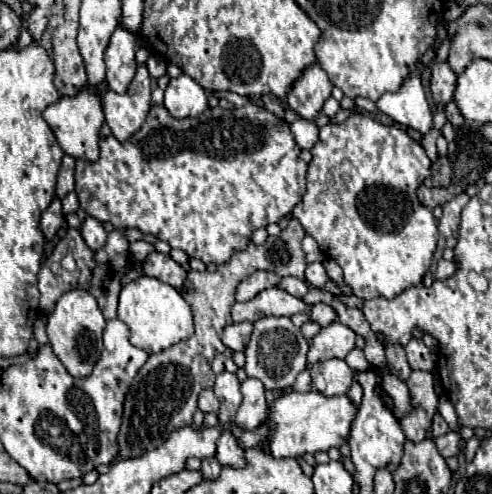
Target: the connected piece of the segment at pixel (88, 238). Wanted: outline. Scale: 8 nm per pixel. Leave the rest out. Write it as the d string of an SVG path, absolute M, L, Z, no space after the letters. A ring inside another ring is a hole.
M88 217L84 223L82 223L82 229L80 229L86 245L92 249L92 251L100 251L104 245L106 245L106 231L102 227L100 221L96 221L94 217Z

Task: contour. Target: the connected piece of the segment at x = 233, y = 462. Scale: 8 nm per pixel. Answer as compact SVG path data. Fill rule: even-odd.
M224 431L222 437L218 439L216 459L220 461L222 467L232 467L232 469L242 469L242 467L246 467L244 451L236 445L234 437L232 437L228 431Z

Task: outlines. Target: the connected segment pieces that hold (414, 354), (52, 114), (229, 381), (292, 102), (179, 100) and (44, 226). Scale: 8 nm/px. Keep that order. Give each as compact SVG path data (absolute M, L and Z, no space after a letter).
M412 339L406 345L406 357L408 357L408 365L412 369L420 369L420 371L434 371L436 367L436 359L430 353L430 349L420 341L420 339Z
M106 83L100 85L100 91L94 93L90 87L84 87L76 97L62 97L58 103L50 105L42 115L50 129L54 131L58 145L62 151L74 159L84 159L84 161L96 161L98 159L98 133L100 125L104 123L104 113L102 113L102 103L100 95L106 89Z
M220 373L214 383L214 393L222 401L222 409L218 415L220 423L228 423L234 419L240 403L242 403L242 393L240 393L240 381L234 373Z
M318 63L308 65L300 77L292 83L286 103L302 119L316 119L322 113L324 101L332 93L332 83Z
M182 73L180 77L170 79L166 87L166 103L164 107L172 117L196 117L208 109L208 93L196 83L190 75Z
M54 199L54 201L50 203L50 207L42 213L42 219L40 219L40 229L42 229L46 241L50 241L50 239L56 235L56 231L58 231L60 225L62 225L62 221L64 221L64 215L62 215L60 199Z

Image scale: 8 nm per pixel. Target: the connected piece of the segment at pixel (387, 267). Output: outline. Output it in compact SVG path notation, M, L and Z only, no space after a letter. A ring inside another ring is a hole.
M352 115L348 117L344 123L330 123L330 125L324 125L320 129L320 139L318 143L312 147L312 161L308 163L308 173L306 173L306 193L304 193L304 199L302 203L298 203L292 211L292 215L302 223L304 231L314 237L322 249L322 253L330 259L334 259L342 271L344 271L344 279L346 283L352 287L352 293L360 299L376 299L376 297L396 297L398 293L402 293L404 289L408 289L410 285L420 285L422 283L422 277L424 273L430 269L430 263L432 263L432 255L434 255L434 249L436 249L436 241L438 241L438 227L436 227L436 219L432 215L432 211L428 207L424 207L418 199L416 199L416 189L418 185L426 179L426 175L430 175L430 159L426 157L422 145L418 145L414 139L408 137L408 133L404 133L402 129L398 127L386 127L378 121L374 121L372 117L368 115Z

